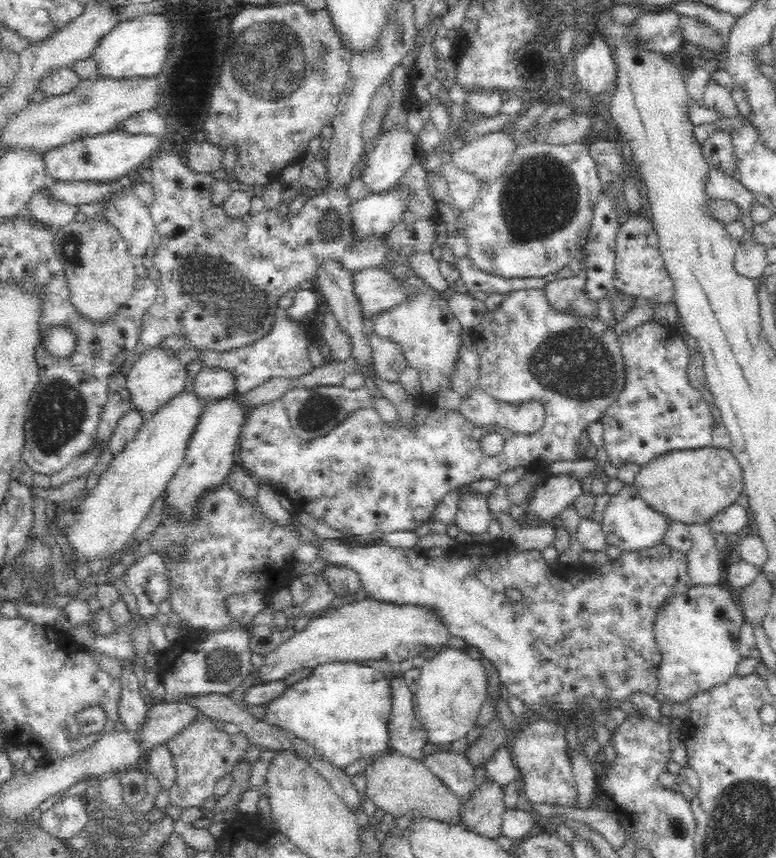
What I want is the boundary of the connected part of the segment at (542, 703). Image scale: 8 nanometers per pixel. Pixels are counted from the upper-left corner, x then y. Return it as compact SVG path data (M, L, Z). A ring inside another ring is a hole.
M268 485L258 486L258 506L262 514L264 514L272 524L280 528L290 528L291 526L293 532L297 534L297 539L300 543L309 542L309 544L315 548L317 560L328 562L328 564L331 565L342 565L356 572L361 580L363 595L367 595L380 603L394 604L400 607L428 609L428 612L432 613L442 623L443 628L448 631L450 637L458 636L458 638L462 638L470 647L476 646L476 648L480 650L481 654L494 665L501 684L506 686L506 690L510 692L511 696L520 698L520 700L524 702L524 705L533 712L546 713L550 709L551 712L556 712L556 715L560 715L561 720L565 722L570 720L570 718L583 715L584 712L593 714L598 708L603 710L604 713L607 713L607 711L611 709L610 707L606 706L606 708L601 708L599 706L599 700L605 696L612 697L614 700L620 700L626 698L632 691L642 691L653 696L656 684L654 672L657 671L656 665L661 659L661 654L654 640L652 630L656 613L660 610L660 606L666 598L674 595L682 595L694 586L687 575L686 555L661 542L653 547L641 548L635 551L622 551L618 558L614 558L614 560L609 559L608 562L602 564L600 567L590 567L586 572L568 572L568 574L564 574L564 576L554 576L540 551L526 550L526 552L518 552L514 544L512 544L510 540L504 540L504 538L491 538L483 544L478 544L474 546L474 548L466 548L466 550L462 550L462 552L458 552L458 554L448 554L446 552L445 555L427 557L424 553L416 553L413 547L403 549L380 542L351 546L350 543L342 543L341 539L322 538L322 536L318 536L316 532L312 532L312 530L308 530L306 526L302 526L298 521L298 516L290 513L288 509L282 506L277 493ZM512 588L518 590L518 592L522 592L522 598L520 598L520 600L510 600L510 598L506 596L506 590L512 590Z

